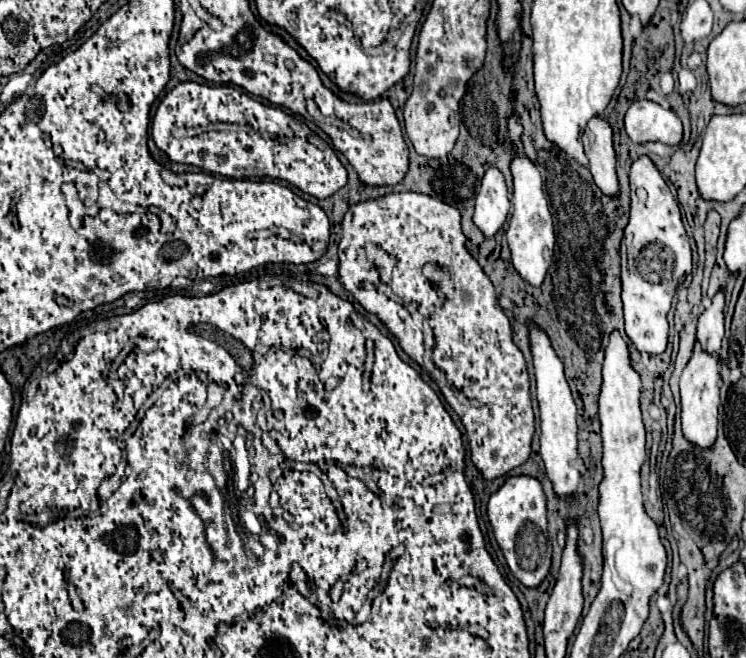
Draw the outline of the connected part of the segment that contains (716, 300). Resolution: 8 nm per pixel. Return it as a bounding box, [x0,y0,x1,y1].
[696,290,724,352]

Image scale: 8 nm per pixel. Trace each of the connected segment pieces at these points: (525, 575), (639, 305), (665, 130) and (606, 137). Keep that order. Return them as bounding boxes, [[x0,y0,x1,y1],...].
[[488,476,552,588],[622,156,692,356],[624,100,682,146],[582,118,620,196]]

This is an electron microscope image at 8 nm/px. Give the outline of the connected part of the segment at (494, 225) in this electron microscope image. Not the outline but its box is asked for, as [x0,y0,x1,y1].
[472,166,510,238]

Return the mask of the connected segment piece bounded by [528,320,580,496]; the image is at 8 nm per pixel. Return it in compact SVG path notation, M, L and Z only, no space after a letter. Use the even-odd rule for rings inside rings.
M530 320L530 352L532 352L532 360L534 360L534 376L536 376L536 384L538 384L538 406L540 406L540 426L542 426L542 434L540 434L540 454L542 460L546 464L546 474L550 478L550 482L554 484L554 490L558 496L568 496L574 494L580 482L580 472L576 468L576 434L578 434L578 426L576 426L576 404L572 400L570 394L570 386L566 382L564 376L564 366L562 360L558 358L556 350L552 348L552 342L548 338L548 334Z

